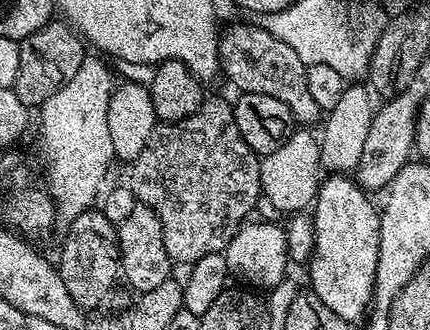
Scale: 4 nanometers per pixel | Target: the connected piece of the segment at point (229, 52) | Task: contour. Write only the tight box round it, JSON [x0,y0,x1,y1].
[220,24,322,124]

